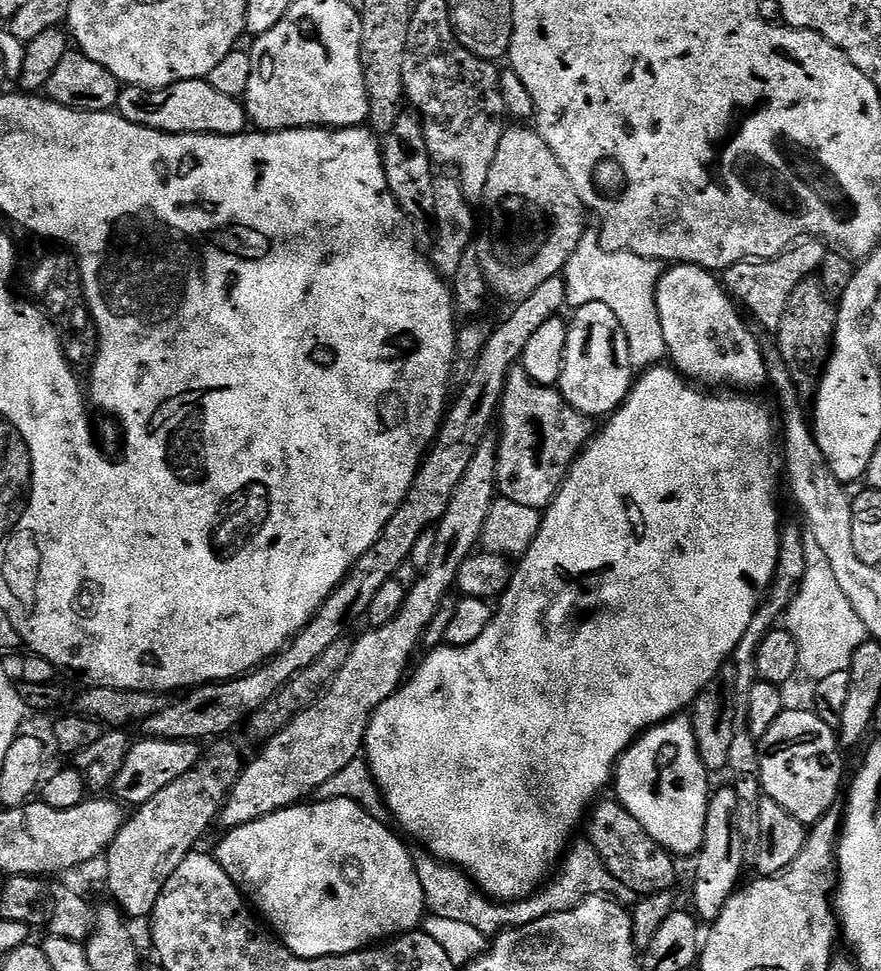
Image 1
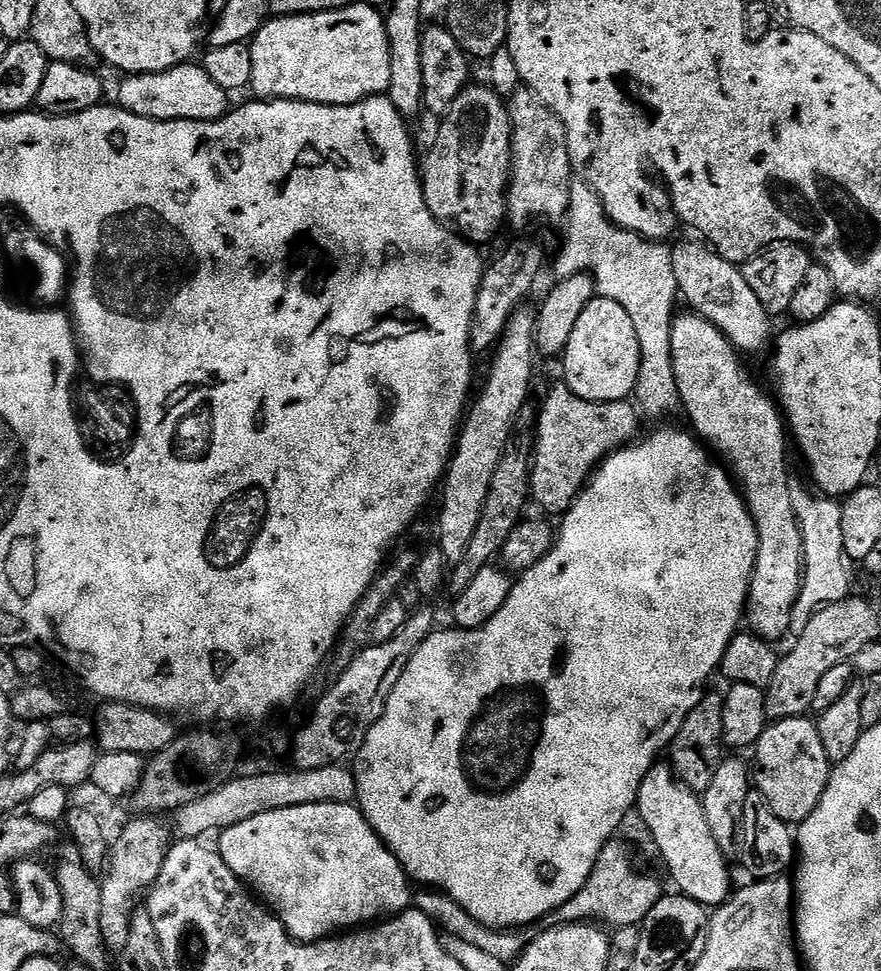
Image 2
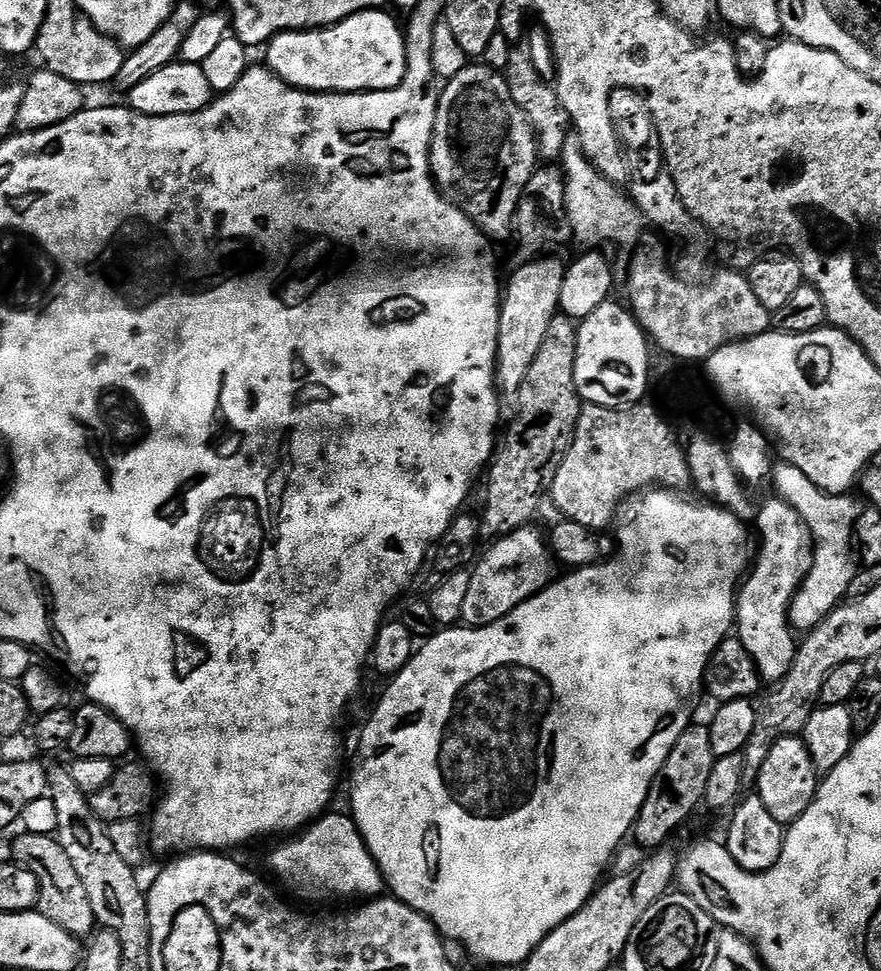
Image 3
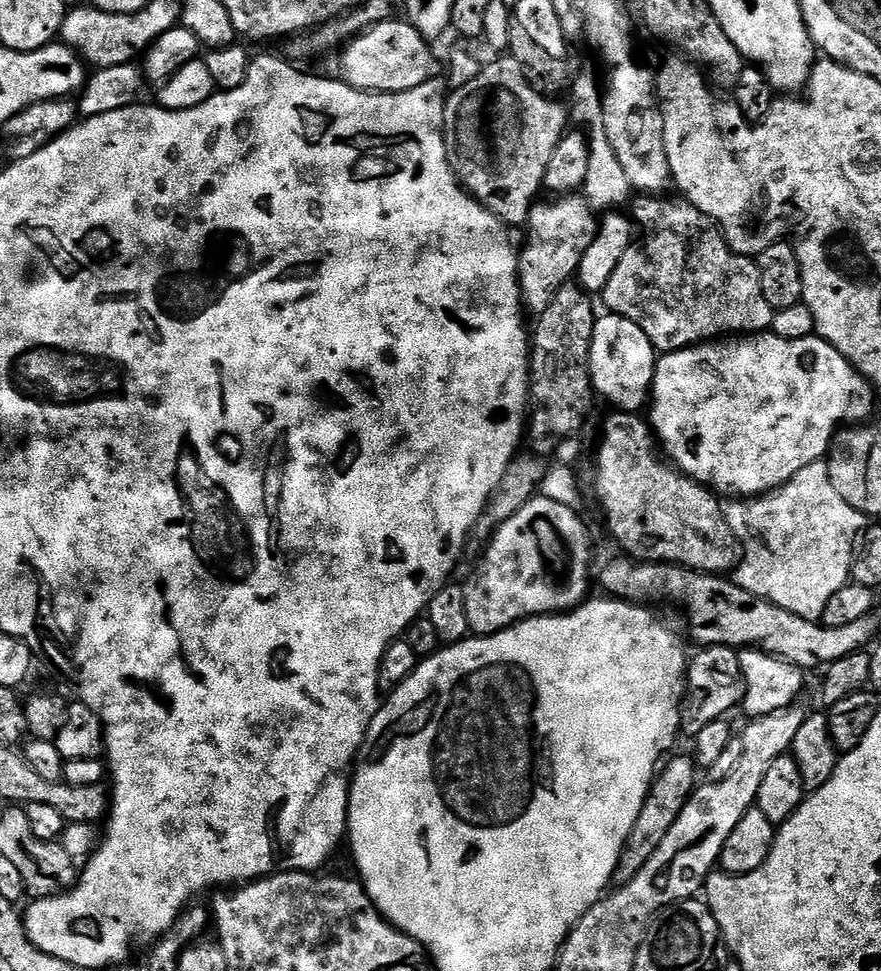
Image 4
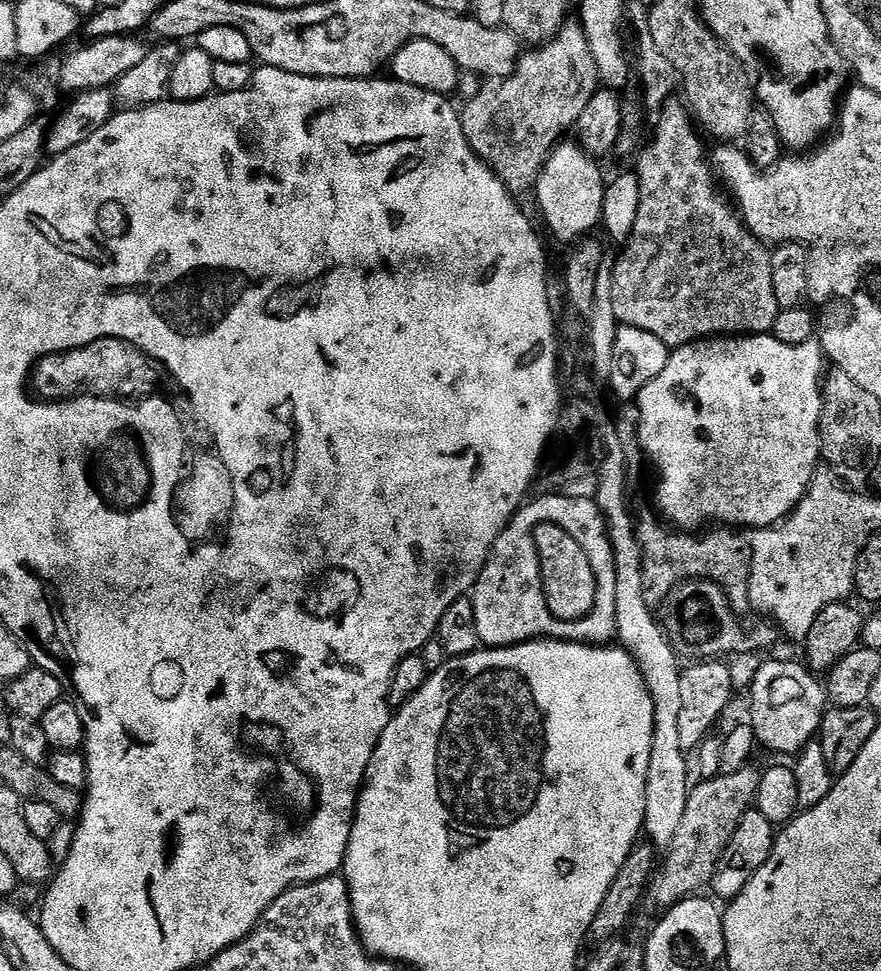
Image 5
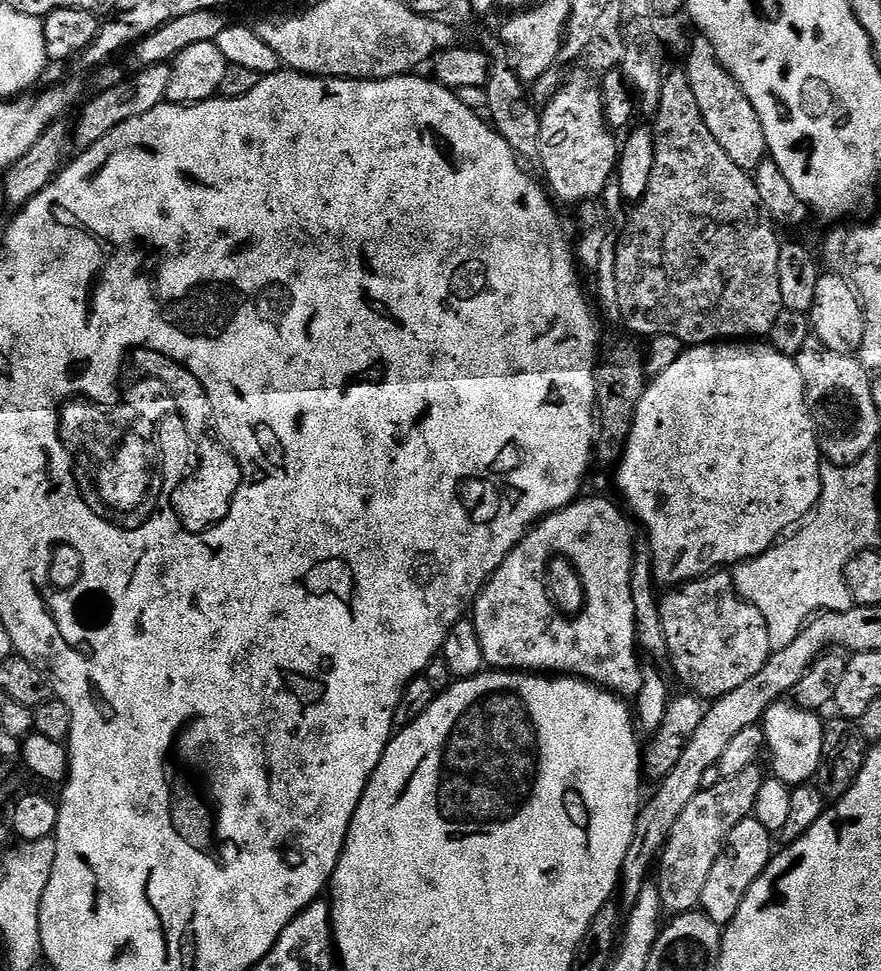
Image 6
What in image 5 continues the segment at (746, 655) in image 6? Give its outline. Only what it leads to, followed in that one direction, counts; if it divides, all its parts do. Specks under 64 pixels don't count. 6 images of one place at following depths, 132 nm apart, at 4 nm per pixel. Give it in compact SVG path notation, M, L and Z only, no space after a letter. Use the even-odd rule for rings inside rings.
M655 511L652 512L637 515L634 520L638 546L642 546L642 598L646 598L646 606L656 610L667 604L672 591L686 580L709 580L724 591L735 612L747 613L750 608L751 543L728 526L716 526L708 530L713 532L703 534L673 530Z

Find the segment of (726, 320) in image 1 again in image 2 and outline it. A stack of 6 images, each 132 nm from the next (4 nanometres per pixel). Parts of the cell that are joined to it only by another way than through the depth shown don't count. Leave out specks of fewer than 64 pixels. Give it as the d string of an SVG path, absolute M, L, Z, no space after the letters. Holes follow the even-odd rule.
M692 310L686 311L685 316L683 314L677 315L672 321L672 333L670 334L670 346L672 347L672 357L674 358L674 378L678 382L678 394L680 395L680 406L683 415L688 415L688 420L691 431L695 433L701 441L706 442L707 447L711 449L713 453L726 465L729 473L734 477L735 483L738 485L739 491L742 493L744 502L748 506L748 512L752 515L752 521L756 527L756 533L758 534L758 554L756 555L756 561L754 562L754 570L752 571L752 581L748 587L748 602L746 605L746 624L750 629L753 636L760 636L761 639L769 642L777 642L783 636L787 637L791 630L791 614L794 611L794 606L798 600L802 597L802 589L806 584L806 569L804 559L804 540L803 531L800 528L799 521L796 520L794 506L791 505L790 500L790 488L792 480L788 476L788 444L784 441L784 432L786 436L786 420L782 415L781 409L778 407L777 401L772 400L759 388L758 385L752 381L750 373L744 369L744 364L741 353L737 351L735 345L731 343L706 318L699 316Z

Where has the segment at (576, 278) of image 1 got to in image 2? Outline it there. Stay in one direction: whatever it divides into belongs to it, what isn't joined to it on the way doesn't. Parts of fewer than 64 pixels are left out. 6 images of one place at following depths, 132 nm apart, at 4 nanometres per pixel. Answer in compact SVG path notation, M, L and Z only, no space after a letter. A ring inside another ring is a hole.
M583 182L572 185L567 224L564 245L556 256L555 279L571 280L574 276L587 274L603 299L618 302L618 306L630 314L640 347L635 403L645 417L653 416L656 420L679 413L680 395L678 382L674 378L674 358L670 346L672 321L678 312L678 291L671 251L667 247L664 249L663 243L644 239L638 233L628 232L613 224L604 212L599 196Z

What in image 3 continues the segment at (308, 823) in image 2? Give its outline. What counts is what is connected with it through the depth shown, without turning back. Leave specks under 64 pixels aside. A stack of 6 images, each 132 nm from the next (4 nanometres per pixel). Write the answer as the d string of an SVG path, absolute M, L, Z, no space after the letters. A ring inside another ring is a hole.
M348 814L332 815L321 816L299 834L280 842L285 844L278 845L269 854L269 866L290 891L297 892L308 900L379 897L386 888L384 876L380 873L380 865L370 854L356 821Z

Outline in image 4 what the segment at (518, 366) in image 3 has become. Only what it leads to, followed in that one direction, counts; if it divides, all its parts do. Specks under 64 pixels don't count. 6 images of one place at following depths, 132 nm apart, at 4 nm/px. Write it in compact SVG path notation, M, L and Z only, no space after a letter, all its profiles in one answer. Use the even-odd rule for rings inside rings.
M580 194L552 198L549 204L533 203L526 231L529 240L519 249L520 295L529 313L541 314L554 301L564 284L579 273L580 263L598 231L598 216Z

